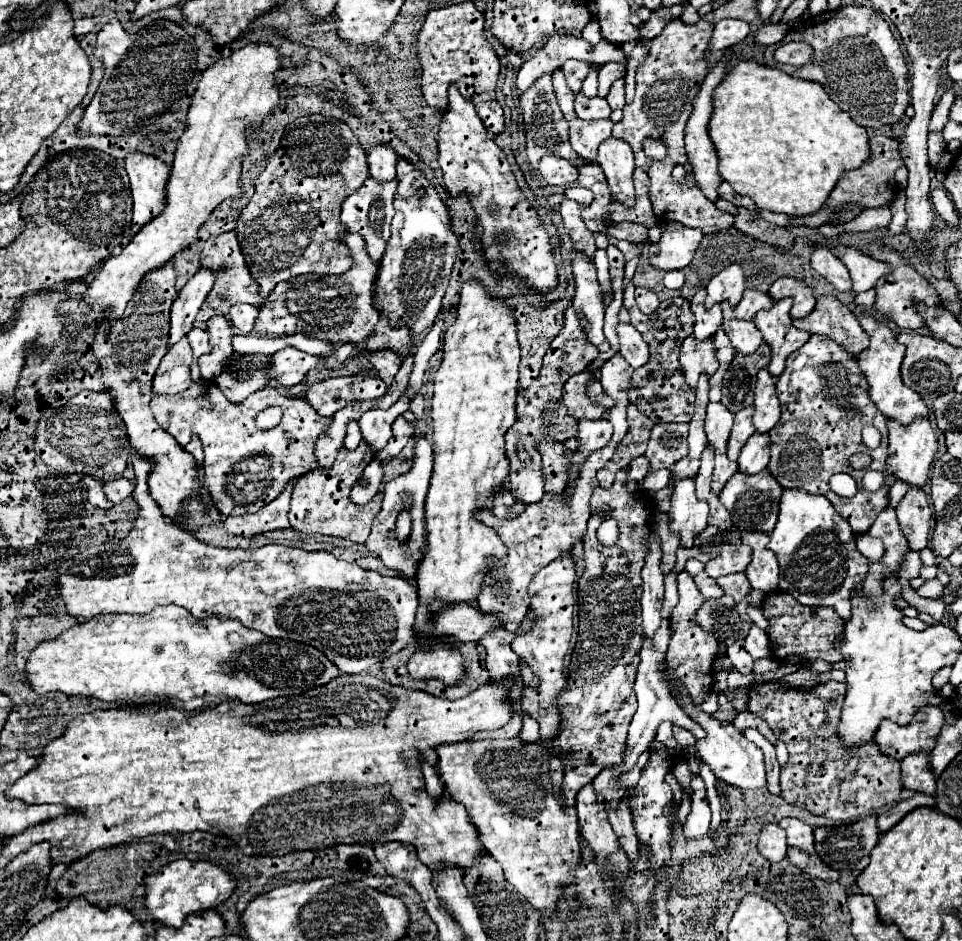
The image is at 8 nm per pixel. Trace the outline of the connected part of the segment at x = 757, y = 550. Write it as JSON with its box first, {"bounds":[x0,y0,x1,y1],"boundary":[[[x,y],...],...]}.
{"bounds":[741,532,779,592],"boundary":[[[743,532],[741,540],[753,548],[753,560],[745,570],[751,588],[759,588],[763,592],[775,590],[779,584],[779,566],[775,562],[775,554],[767,550],[769,536],[763,532]]]}

